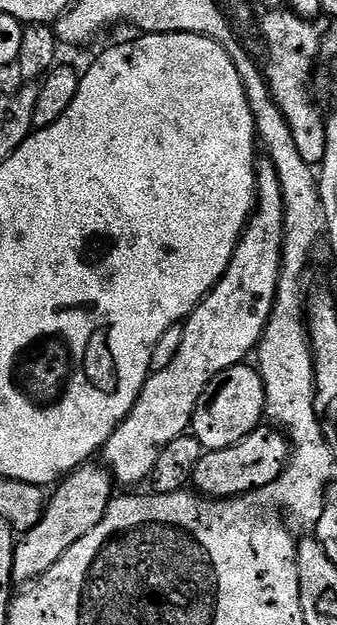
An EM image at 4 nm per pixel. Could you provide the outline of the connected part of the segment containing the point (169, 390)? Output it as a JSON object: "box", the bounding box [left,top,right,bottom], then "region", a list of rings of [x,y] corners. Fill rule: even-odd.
{"box":[100,162,284,484],"region":[[[259,162],[256,174],[258,176],[256,206],[251,214],[250,222],[246,224],[246,230],[242,233],[238,247],[232,253],[232,261],[224,277],[220,277],[216,286],[202,298],[198,308],[184,320],[180,349],[176,349],[176,357],[172,357],[172,365],[168,365],[168,369],[153,372],[147,378],[136,405],[132,405],[124,421],[119,423],[112,437],[108,437],[105,447],[100,452],[101,462],[110,472],[115,484],[142,483],[145,479],[147,482],[154,474],[154,466],[162,450],[191,430],[194,410],[204,389],[212,381],[212,377],[216,377],[232,365],[247,362],[262,341],[262,330],[266,327],[266,322],[270,320],[276,299],[276,289],[282,276],[284,193],[273,163]]]}

